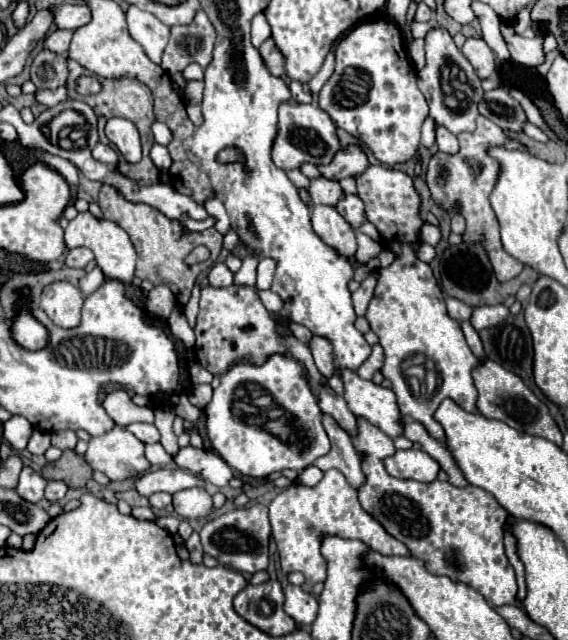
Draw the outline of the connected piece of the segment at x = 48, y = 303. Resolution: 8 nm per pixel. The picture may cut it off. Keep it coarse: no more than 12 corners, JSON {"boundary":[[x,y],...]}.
{"boundary":[[70,282],[42,290],[40,308],[60,328],[80,322],[84,296]]}

